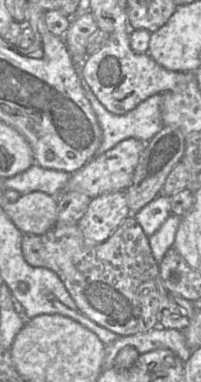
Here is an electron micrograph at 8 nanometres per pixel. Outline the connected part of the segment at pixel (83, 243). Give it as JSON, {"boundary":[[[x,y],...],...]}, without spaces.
{"boundary":[[[135,216],[127,217],[112,235],[100,244],[88,243],[77,224],[56,223],[42,235],[24,234],[22,255],[29,265],[48,268],[55,272],[75,301],[78,310],[118,336],[145,333],[159,326],[161,312],[166,305],[169,292],[161,280],[159,264],[153,257],[149,238]]]}

